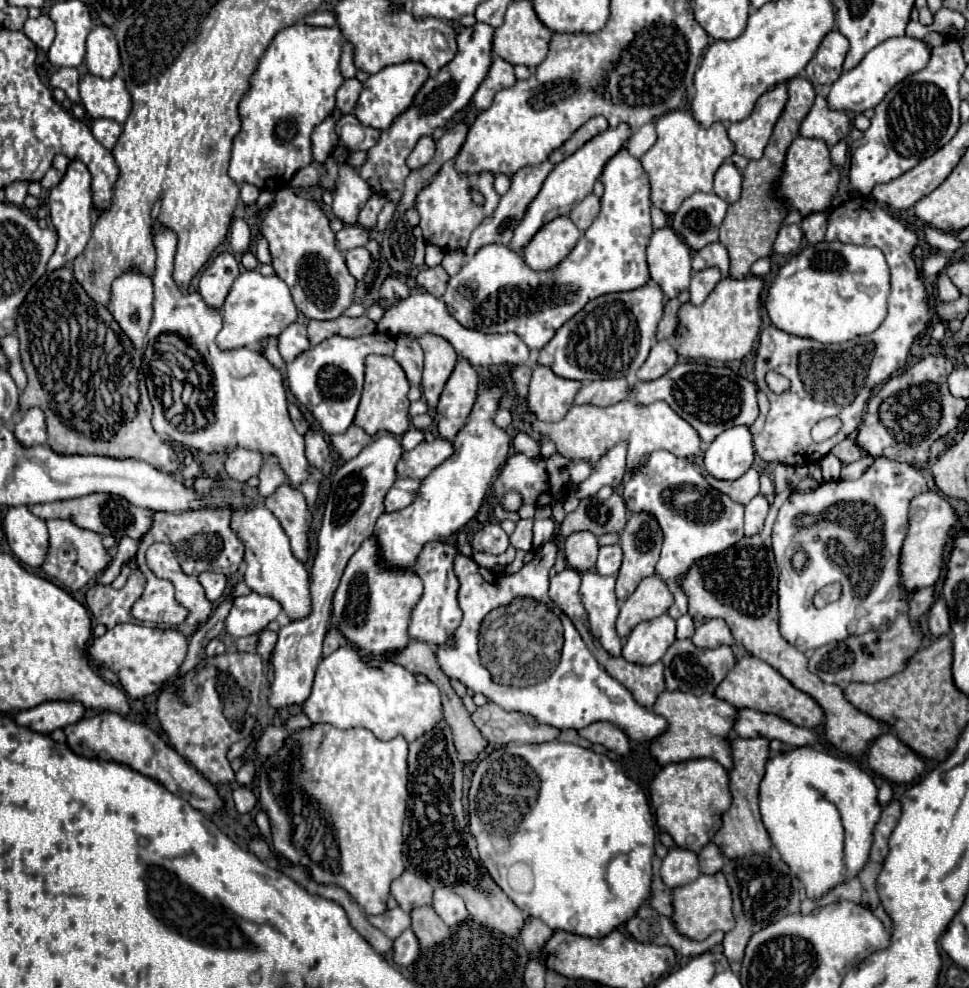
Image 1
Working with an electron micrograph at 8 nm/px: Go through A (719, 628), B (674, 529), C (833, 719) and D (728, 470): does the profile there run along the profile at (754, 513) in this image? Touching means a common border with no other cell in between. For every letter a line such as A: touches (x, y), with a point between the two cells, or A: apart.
A: apart
B: touches (743, 521)
C: touches (763, 524)
D: apart

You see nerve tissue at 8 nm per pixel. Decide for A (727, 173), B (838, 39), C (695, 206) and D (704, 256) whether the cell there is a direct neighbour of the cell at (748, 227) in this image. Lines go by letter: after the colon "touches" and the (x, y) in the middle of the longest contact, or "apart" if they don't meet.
A: touches (740, 188)
B: touches (809, 80)
C: touches (721, 221)
D: touches (728, 255)

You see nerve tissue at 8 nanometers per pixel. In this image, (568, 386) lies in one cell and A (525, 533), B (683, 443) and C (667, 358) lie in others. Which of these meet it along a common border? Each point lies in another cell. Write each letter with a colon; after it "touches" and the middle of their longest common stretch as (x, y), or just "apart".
A: apart
B: touches (533, 410)
C: apart

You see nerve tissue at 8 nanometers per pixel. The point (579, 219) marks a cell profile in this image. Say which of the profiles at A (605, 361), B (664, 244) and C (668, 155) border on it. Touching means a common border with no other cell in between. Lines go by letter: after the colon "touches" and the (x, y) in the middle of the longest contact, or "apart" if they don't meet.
A: apart
B: apart
C: apart

